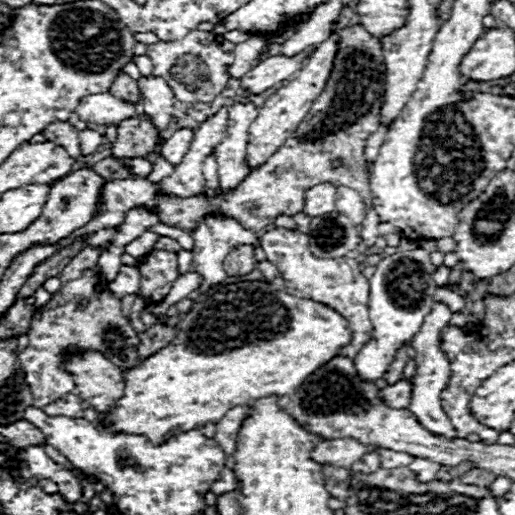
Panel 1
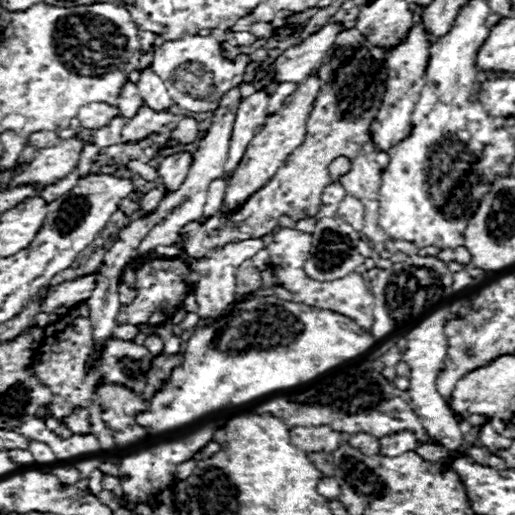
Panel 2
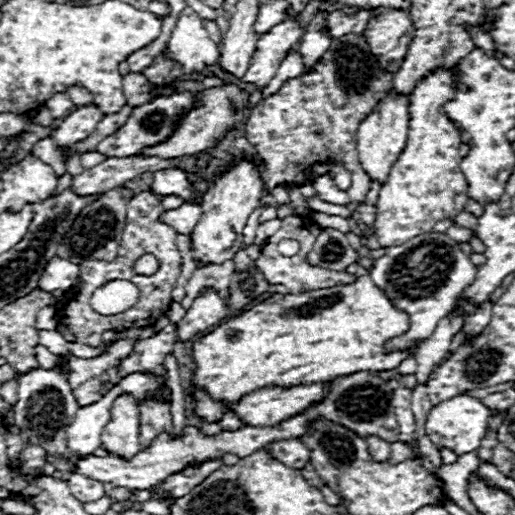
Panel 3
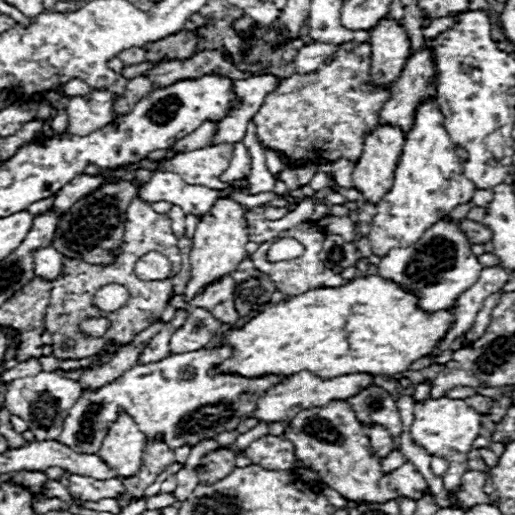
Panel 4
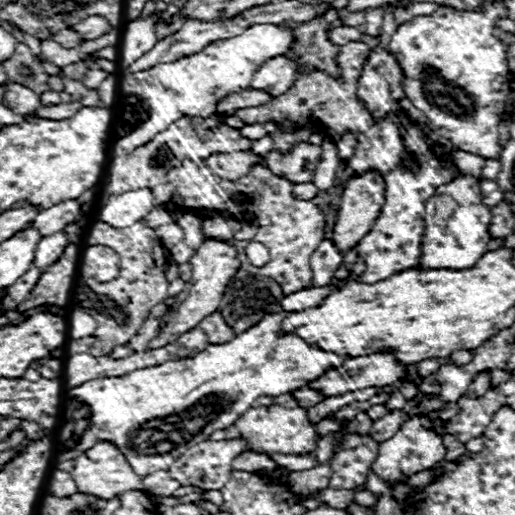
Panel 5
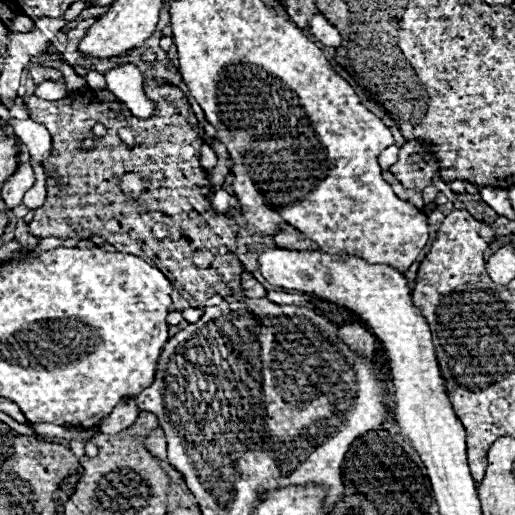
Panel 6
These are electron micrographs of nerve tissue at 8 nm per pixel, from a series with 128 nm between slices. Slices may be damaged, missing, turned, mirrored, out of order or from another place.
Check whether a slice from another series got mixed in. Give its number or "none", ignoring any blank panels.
6

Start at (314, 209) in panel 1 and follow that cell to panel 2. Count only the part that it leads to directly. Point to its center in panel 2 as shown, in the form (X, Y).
(331, 197)

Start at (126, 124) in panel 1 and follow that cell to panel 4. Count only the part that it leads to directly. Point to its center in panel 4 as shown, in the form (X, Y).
(180, 46)

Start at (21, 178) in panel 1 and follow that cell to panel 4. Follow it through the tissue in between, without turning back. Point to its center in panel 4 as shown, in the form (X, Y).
(85, 114)

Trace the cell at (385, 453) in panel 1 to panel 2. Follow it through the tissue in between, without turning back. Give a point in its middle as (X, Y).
(402, 442)

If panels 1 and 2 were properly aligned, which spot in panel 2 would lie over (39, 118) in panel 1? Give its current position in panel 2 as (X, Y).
(42, 125)

